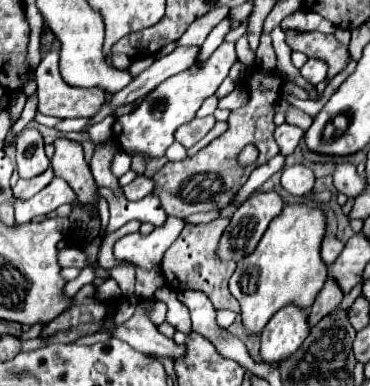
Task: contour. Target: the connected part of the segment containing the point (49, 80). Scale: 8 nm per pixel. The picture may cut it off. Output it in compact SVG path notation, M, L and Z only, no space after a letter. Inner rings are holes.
M53 40L49 54L41 60L39 68L35 70L37 94L39 94L39 112L47 114L47 116L57 116L57 118L89 118L89 116L93 116L93 112L101 110L101 106L105 102L105 94L101 92L101 88L73 88L73 86L63 82L61 74L57 72L59 48L61 48L61 44L57 44L57 40Z

